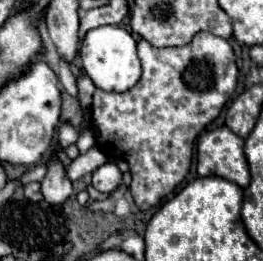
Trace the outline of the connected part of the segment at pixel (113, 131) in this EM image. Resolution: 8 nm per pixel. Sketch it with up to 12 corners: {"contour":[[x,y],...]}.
{"contour":[[141,39],[141,79],[97,89],[99,147],[149,211],[237,87],[229,41]]}

